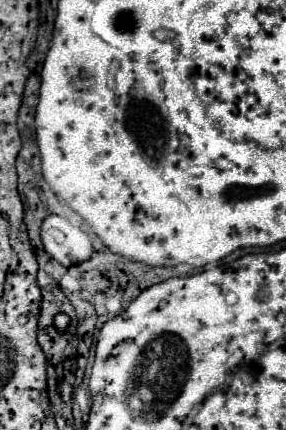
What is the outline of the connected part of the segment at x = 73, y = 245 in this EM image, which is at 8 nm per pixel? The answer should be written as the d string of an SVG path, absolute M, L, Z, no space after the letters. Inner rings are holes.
M47 216L41 226L41 242L47 254L51 254L63 266L75 266L91 258L91 238L67 218Z

